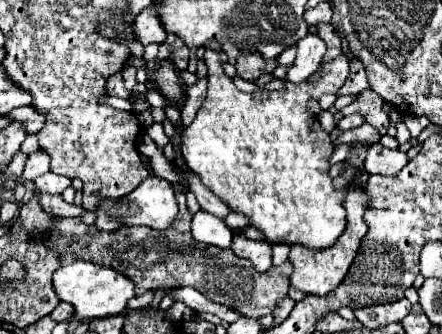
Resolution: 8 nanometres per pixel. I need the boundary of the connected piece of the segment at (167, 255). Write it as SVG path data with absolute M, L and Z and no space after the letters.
M177 192L179 214L177 220L165 232L153 232L145 226L123 226L115 232L101 232L95 226L87 226L81 218L55 218L43 236L43 242L59 254L61 264L77 260L109 266L135 284L135 294L143 294L155 288L181 288L193 286L205 292L211 300L217 300L229 308L237 308L243 316L263 318L273 312L277 300L289 290L291 262L273 266L261 274L251 268L245 258L237 258L229 248L217 248L199 244L191 238L191 214L185 208L185 194Z

